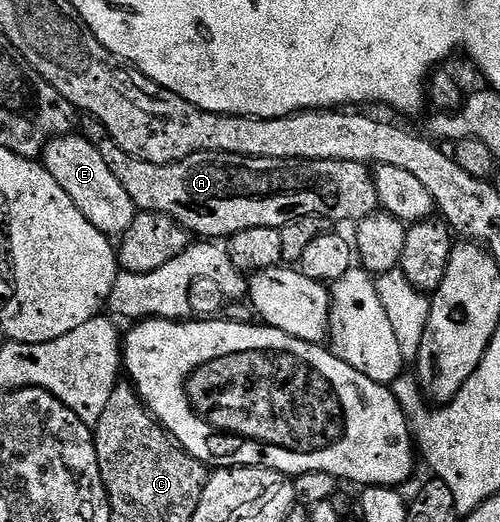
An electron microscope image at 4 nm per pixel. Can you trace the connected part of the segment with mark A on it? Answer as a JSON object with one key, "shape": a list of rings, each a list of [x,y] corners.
{"shape":[[[92,119],[86,120],[83,135],[96,144],[99,155],[111,167],[111,175],[123,183],[123,191],[131,195],[138,210],[143,213],[162,213],[201,239],[228,239],[251,227],[271,227],[281,230],[293,221],[305,217],[324,218],[326,222],[350,221],[356,223],[378,212],[377,192],[373,169],[363,163],[350,161],[296,161],[295,159],[263,159],[244,157],[234,153],[196,153],[182,161],[156,165],[127,155],[109,138],[103,126]]]}

